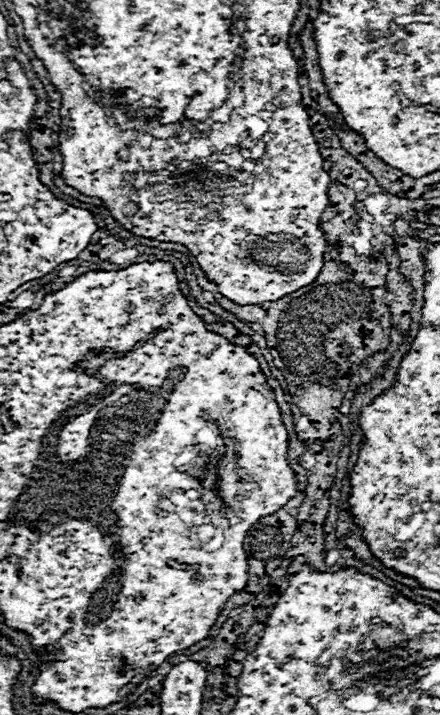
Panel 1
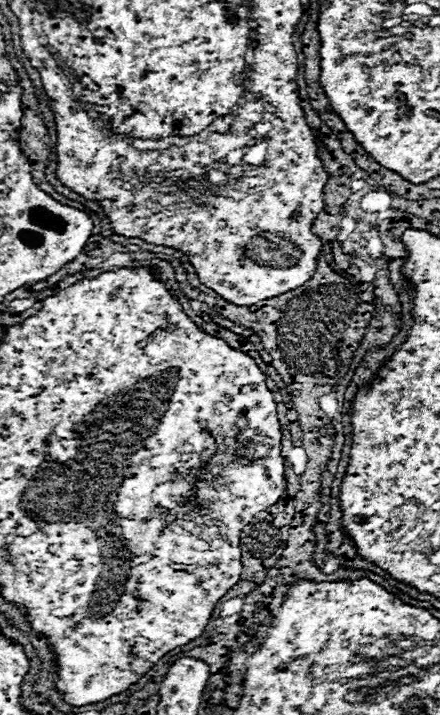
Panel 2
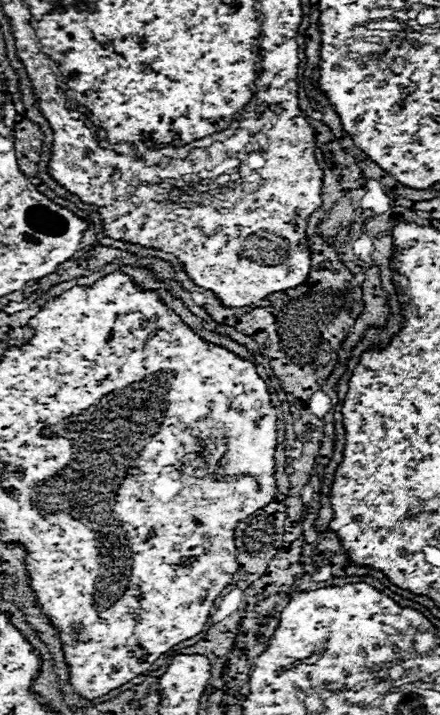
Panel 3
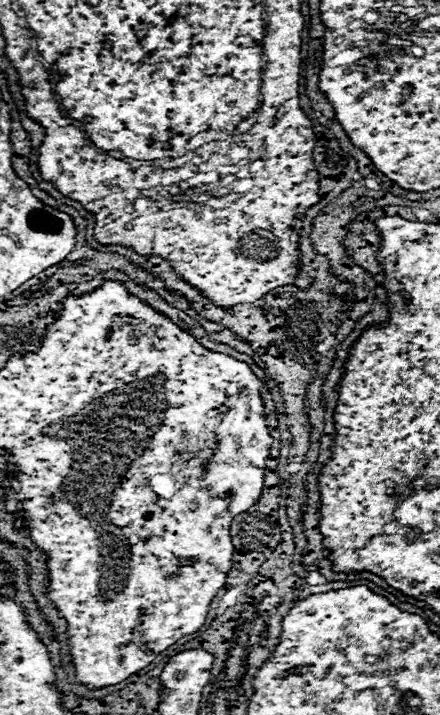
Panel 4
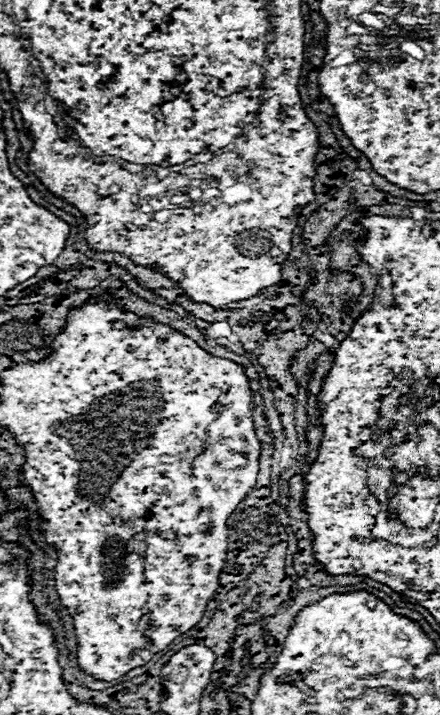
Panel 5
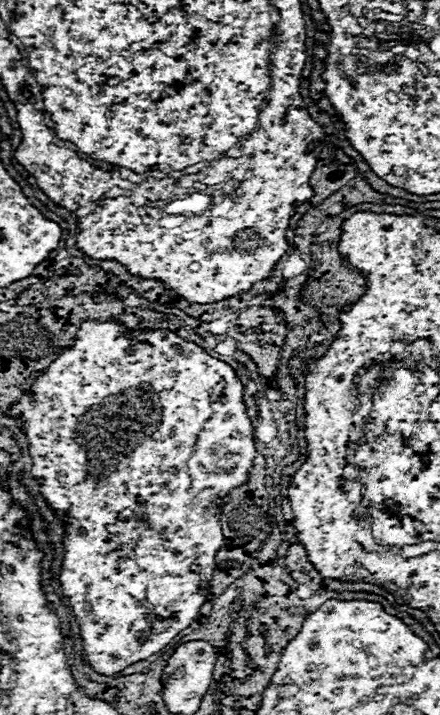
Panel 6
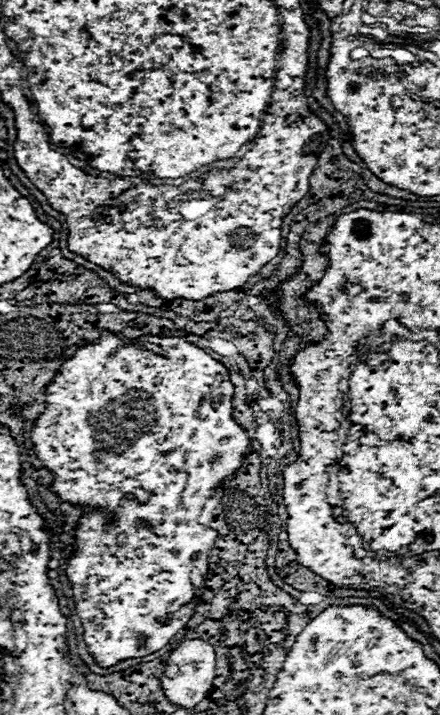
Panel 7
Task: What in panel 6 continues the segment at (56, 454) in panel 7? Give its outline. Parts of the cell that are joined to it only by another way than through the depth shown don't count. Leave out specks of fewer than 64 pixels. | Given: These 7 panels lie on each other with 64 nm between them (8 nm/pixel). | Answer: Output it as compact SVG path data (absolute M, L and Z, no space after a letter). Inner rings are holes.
M116 320L80 322L80 330L76 332L72 346L62 348L62 354L46 370L38 372L34 380L36 382L30 388L32 392L24 394L16 404L12 404L6 416L22 420L22 430L28 438L32 456L30 474L38 484L38 492L54 510L56 518L64 520L64 562L58 580L62 594L68 598L70 608L80 624L84 646L82 656L98 674L114 676L130 664L146 660L168 646L172 638L176 638L200 616L200 608L208 600L210 580L216 570L216 554L224 544L220 510L212 502L224 498L232 488L244 486L248 482L256 456L254 428L244 406L244 386L230 364L208 356L198 344L184 340L170 330L140 330L128 334L128 328Z

